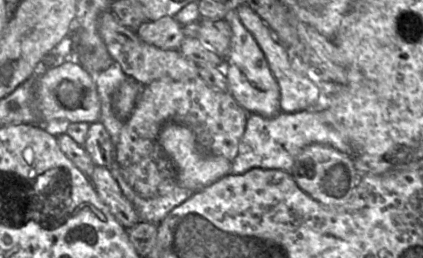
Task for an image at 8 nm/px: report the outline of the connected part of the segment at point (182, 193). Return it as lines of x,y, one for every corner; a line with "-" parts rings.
116,161
108,169
117,180
123,194
135,207
140,222
159,224
174,208
195,193
180,187
174,179
166,178
159,186
155,197
143,198
125,181

